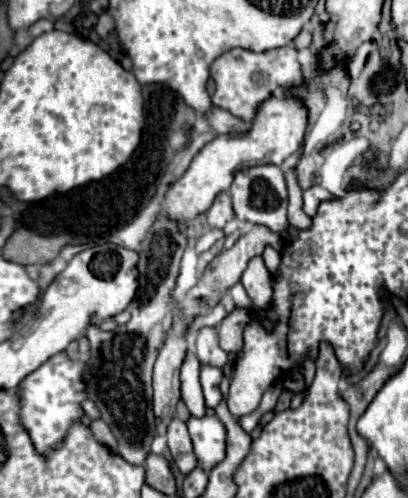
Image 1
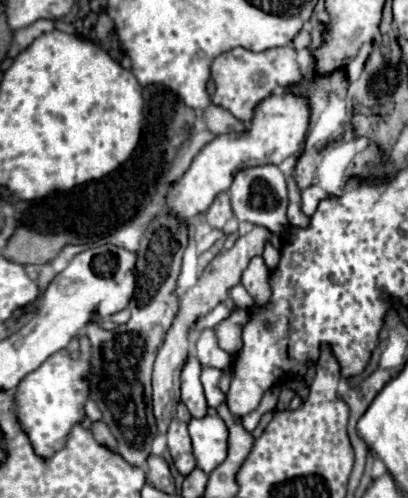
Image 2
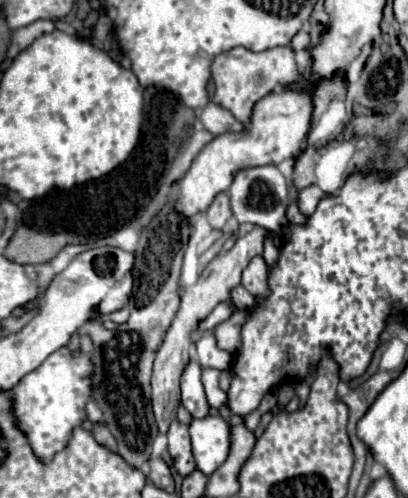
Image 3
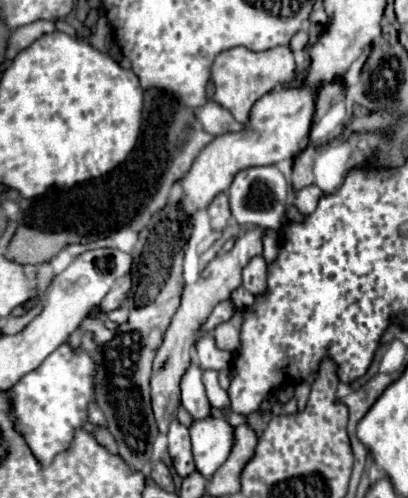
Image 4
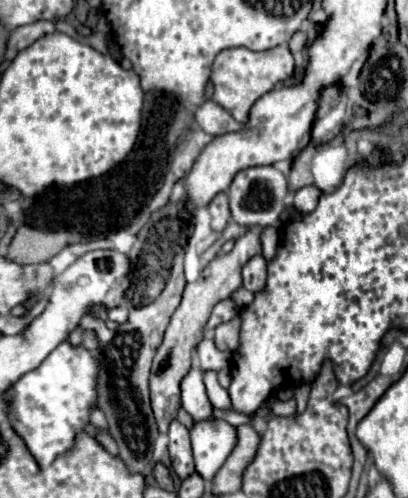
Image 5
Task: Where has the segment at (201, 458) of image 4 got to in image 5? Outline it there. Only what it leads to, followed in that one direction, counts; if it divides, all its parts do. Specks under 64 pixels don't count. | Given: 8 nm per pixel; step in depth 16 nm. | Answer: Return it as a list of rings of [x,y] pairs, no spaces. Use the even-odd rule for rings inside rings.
[[[212,418],[194,422],[190,436],[196,472],[210,482],[236,444],[236,428],[222,418]]]

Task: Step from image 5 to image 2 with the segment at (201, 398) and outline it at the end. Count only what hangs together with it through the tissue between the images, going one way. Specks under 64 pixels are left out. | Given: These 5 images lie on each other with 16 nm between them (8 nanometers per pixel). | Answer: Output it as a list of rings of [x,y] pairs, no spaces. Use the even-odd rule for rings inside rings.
[[[192,354],[182,368],[182,402],[194,418],[206,416],[208,406],[204,404],[204,390],[200,384],[200,362]]]

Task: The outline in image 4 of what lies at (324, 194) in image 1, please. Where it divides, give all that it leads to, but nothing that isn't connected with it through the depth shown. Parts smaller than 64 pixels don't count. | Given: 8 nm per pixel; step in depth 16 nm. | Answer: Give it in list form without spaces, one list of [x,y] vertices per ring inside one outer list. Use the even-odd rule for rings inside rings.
[[[306,186],[306,188],[302,188],[298,194],[296,194],[296,200],[294,200],[294,204],[298,206],[298,210],[304,214],[304,216],[308,216],[308,214],[312,214],[314,210],[316,210],[316,204],[318,204],[318,200],[324,196],[324,192],[318,188],[318,186]]]

